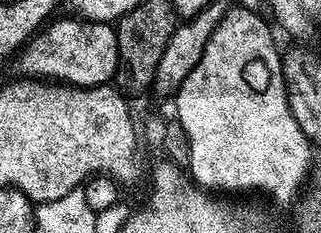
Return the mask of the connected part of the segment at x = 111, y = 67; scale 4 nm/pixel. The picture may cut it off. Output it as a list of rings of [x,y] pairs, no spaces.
[[[63,18],[60,22],[44,25],[18,51],[19,70],[23,73],[20,75],[31,80],[54,80],[73,86],[101,86],[114,79],[115,69],[119,66],[115,26],[75,18]]]

